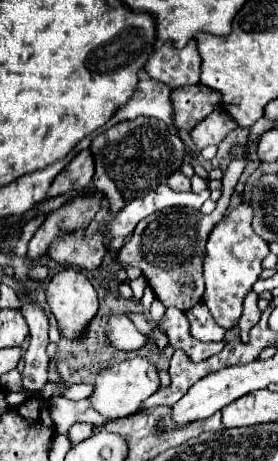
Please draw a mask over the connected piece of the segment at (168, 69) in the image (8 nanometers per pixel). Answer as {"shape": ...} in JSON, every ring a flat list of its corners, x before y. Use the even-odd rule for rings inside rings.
{"shape":[[190,39,182,49,176,49,172,41,164,41,156,47,144,69,152,79,168,83,168,87,180,87,200,81,200,63,196,39]]}

